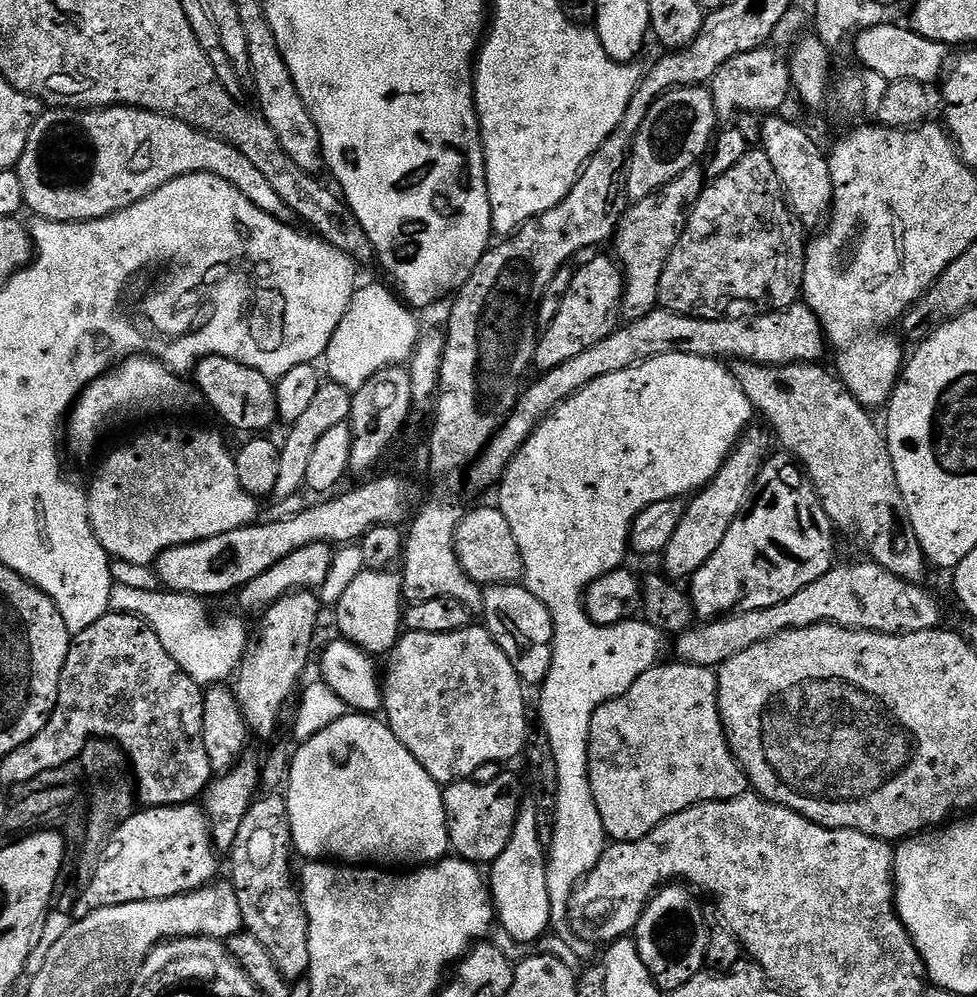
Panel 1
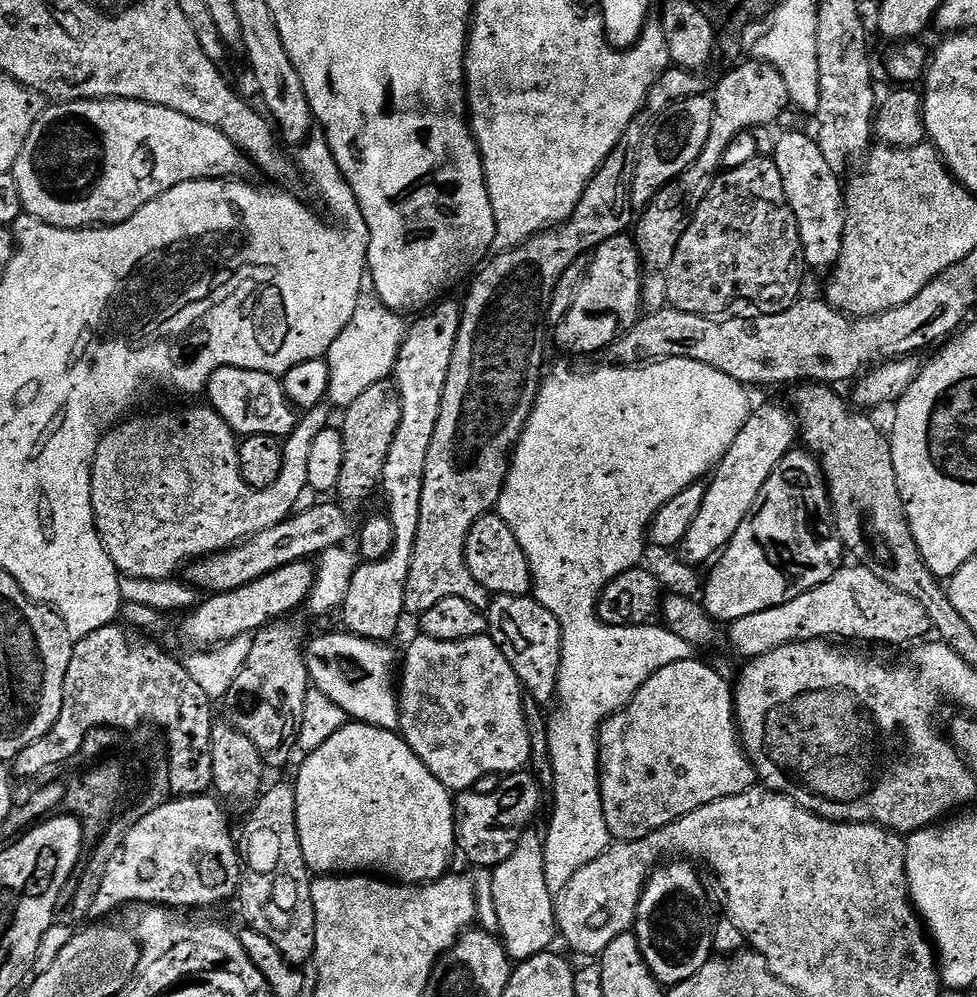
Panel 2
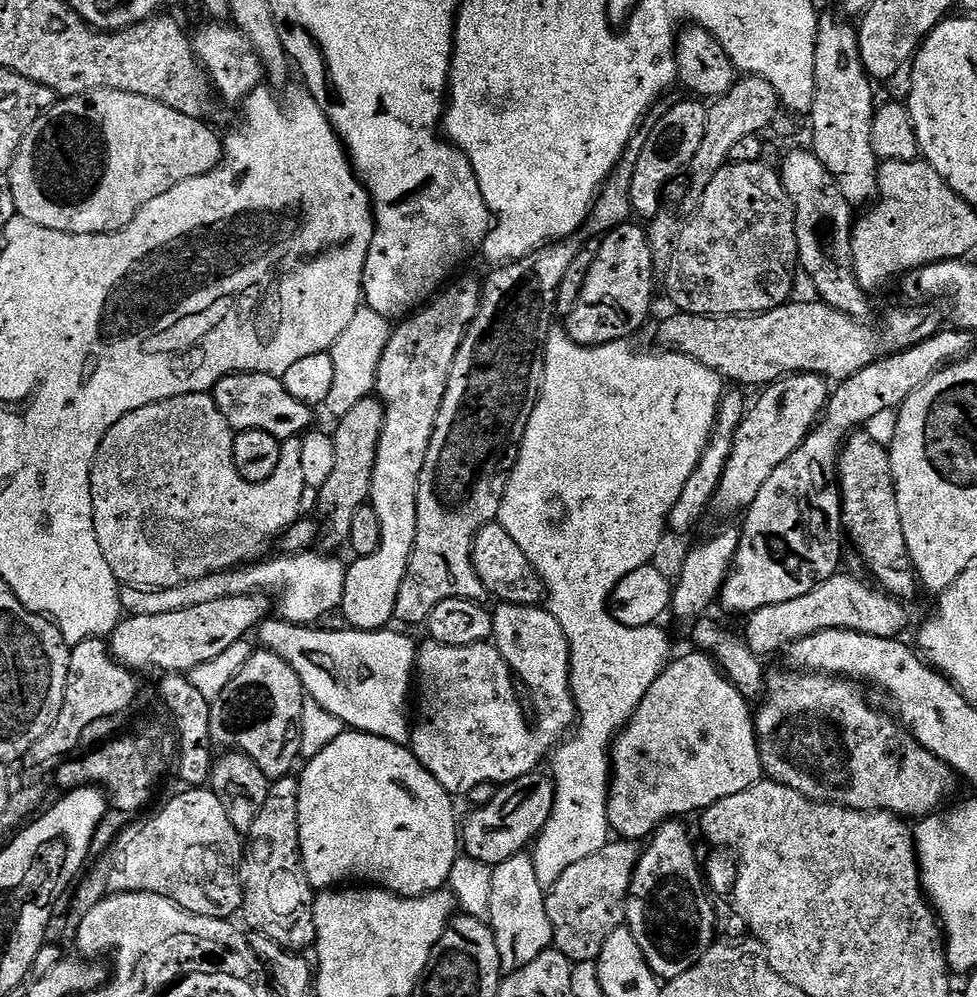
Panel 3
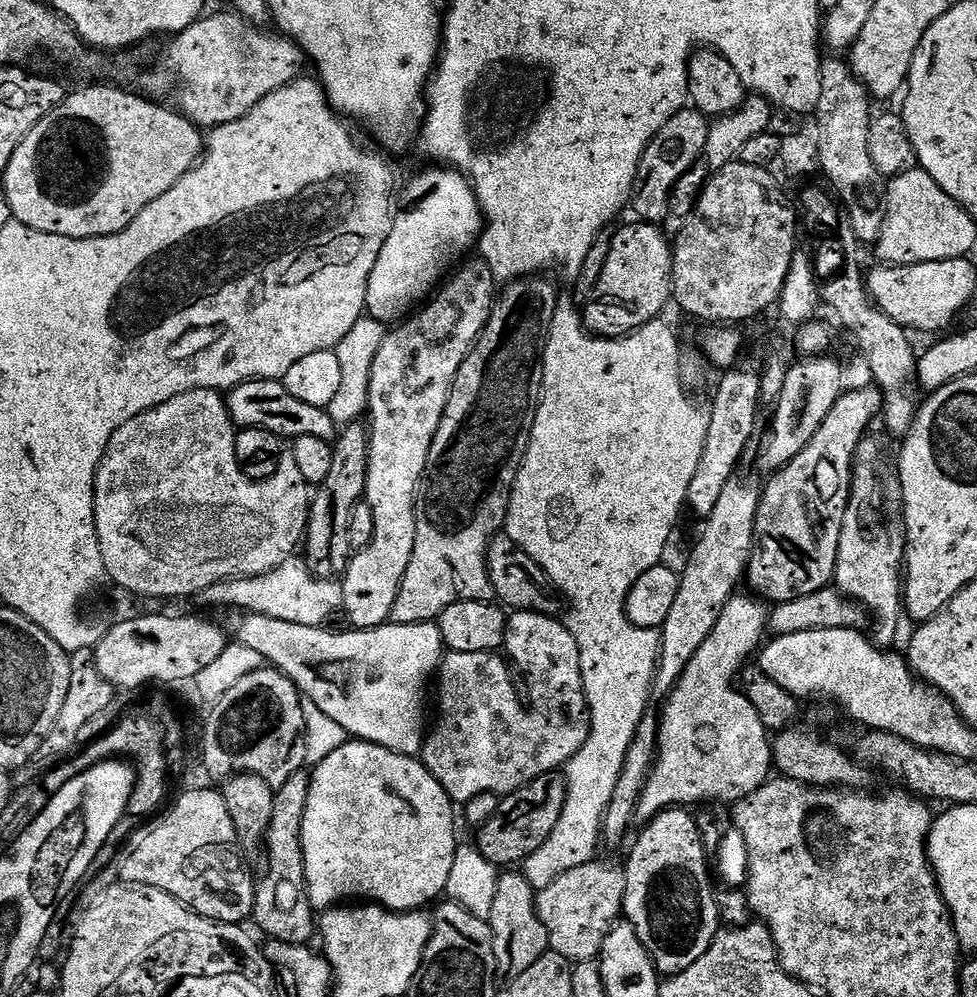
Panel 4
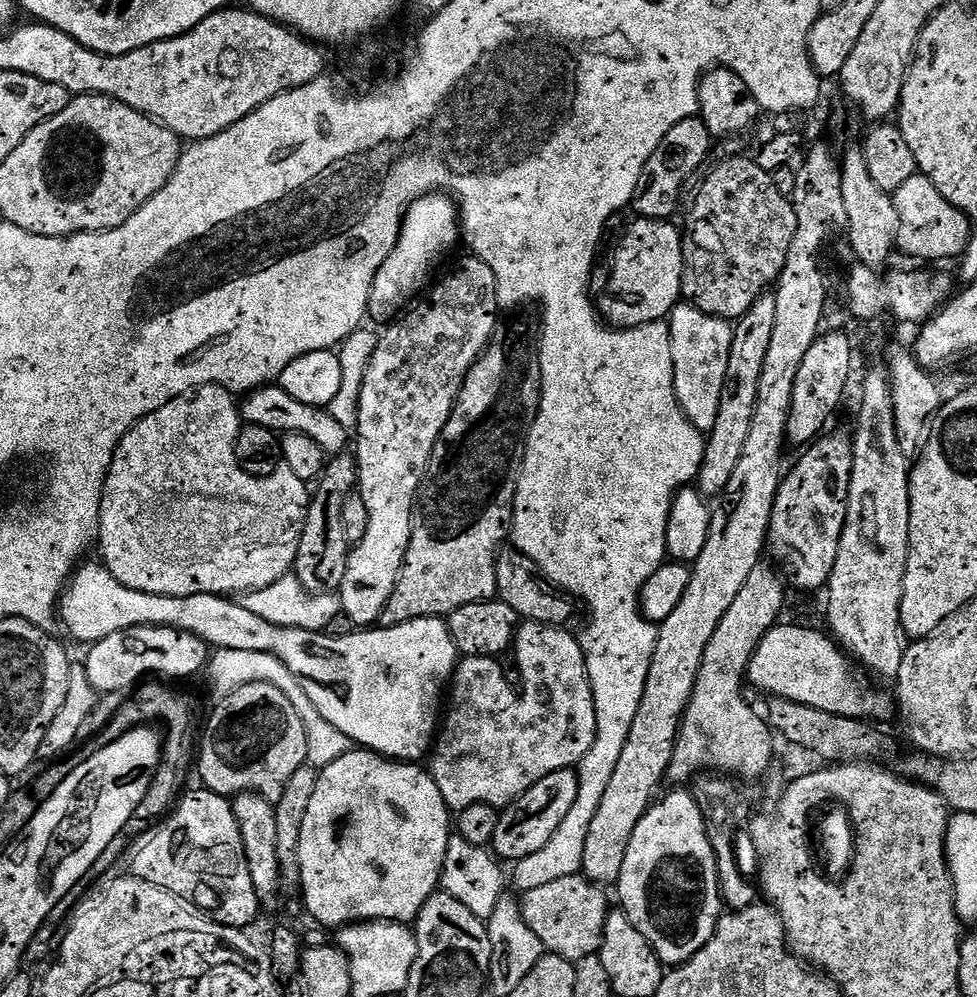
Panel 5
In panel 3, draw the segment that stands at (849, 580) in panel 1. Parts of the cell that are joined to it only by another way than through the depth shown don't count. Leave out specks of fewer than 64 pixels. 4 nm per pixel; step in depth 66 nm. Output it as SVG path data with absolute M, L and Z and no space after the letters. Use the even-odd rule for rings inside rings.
M837 574L826 582L814 586L810 594L794 598L791 602L778 602L778 606L762 606L762 610L747 617L748 625L742 629L744 640L761 658L769 658L775 652L783 653L802 638L810 638L822 630L846 630L858 634L870 634L878 638L896 638L908 624L908 612L901 601L891 597L879 587L867 584L856 576Z

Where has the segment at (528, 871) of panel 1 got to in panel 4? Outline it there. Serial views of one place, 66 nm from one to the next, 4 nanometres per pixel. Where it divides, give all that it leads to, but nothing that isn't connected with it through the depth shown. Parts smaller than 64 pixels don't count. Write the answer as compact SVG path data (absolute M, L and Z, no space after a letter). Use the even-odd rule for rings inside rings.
M508 870L499 877L494 893L493 910L488 923L492 925L492 945L496 974L501 981L516 980L518 974L526 974L538 958L549 951L548 935L536 914L536 892L526 882L523 871Z

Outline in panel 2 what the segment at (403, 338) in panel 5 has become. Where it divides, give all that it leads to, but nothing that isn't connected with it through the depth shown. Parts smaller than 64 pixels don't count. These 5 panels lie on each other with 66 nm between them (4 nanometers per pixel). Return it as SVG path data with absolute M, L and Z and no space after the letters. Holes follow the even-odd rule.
M447 300L413 319L416 321L405 331L395 364L394 387L400 393L402 416L380 475L384 500L388 503L386 515L394 530L393 546L378 562L364 562L357 567L342 605L343 627L351 635L361 636L364 640L391 641L391 636L400 628L400 619L406 616L404 591L418 534L426 454L430 450L430 438L434 438L434 426L438 426L446 374L450 370L450 358L460 329L461 305Z

